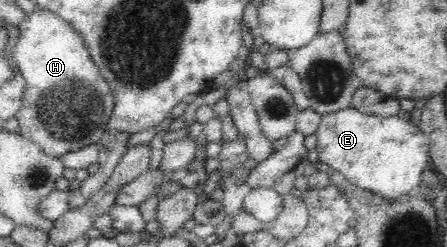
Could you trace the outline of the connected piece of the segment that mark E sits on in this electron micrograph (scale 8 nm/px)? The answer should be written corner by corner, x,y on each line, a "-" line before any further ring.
350,106
338,112
322,115
318,128
316,128
316,150
318,162
330,165
330,170
339,172
347,181
358,186
359,189
378,194
386,199
410,196
421,184
424,169
429,162
429,140
419,126
412,121
404,121
394,116
376,116
364,114

